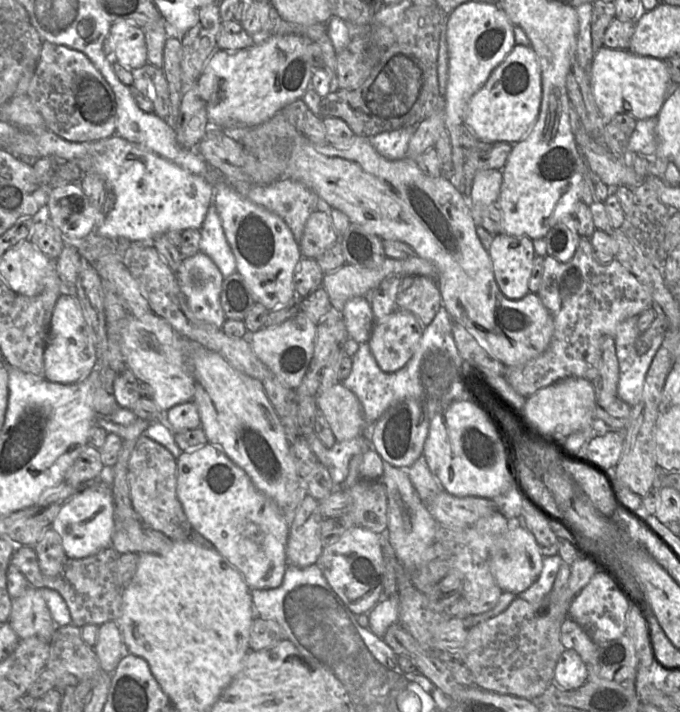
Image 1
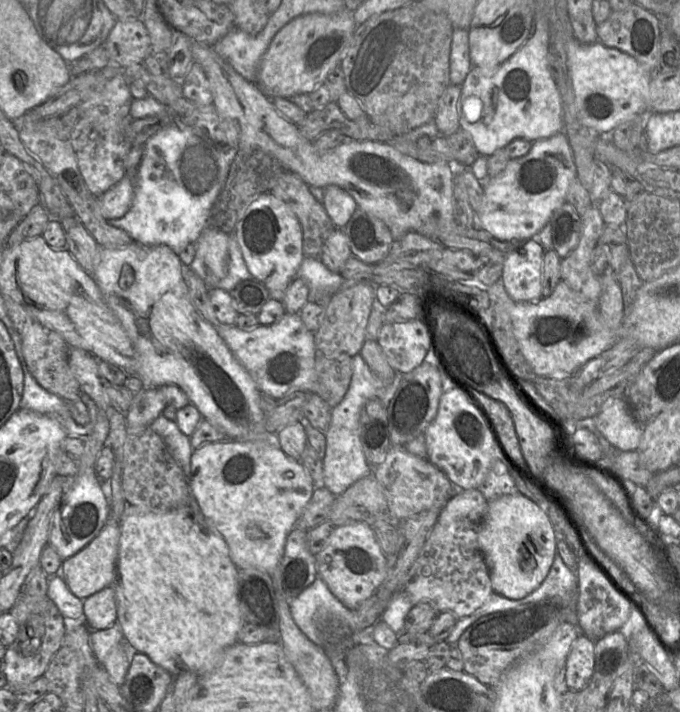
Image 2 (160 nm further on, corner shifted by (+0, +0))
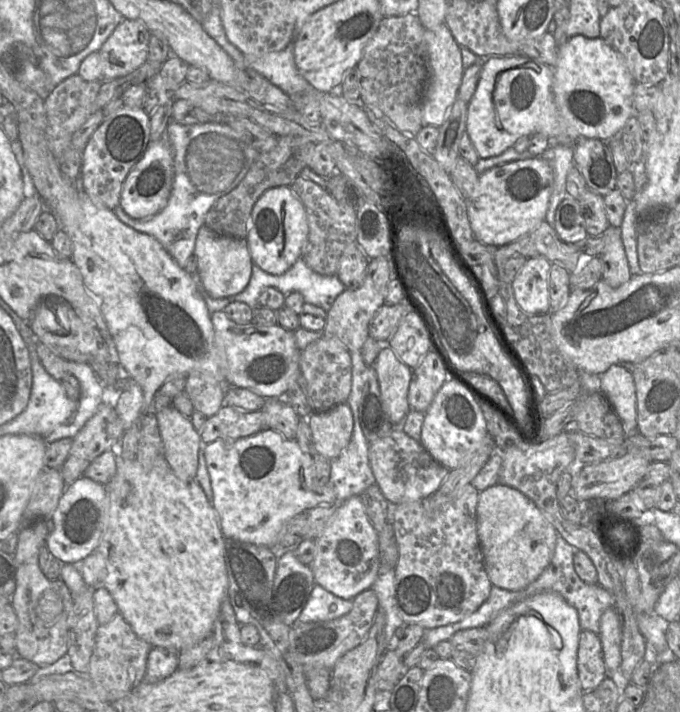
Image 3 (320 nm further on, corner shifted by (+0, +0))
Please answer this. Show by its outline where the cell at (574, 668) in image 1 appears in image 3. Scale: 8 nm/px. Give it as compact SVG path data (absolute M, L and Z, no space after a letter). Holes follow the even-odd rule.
M582 630L577 651L578 677L584 691L596 689L606 677L603 650L598 634Z

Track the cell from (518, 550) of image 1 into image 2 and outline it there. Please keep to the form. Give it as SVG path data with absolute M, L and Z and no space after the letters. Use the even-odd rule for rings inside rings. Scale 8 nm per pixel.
M521 493L488 502L478 532L478 545L488 567L494 593L512 600L524 598L544 581L557 552L557 539L546 513Z

